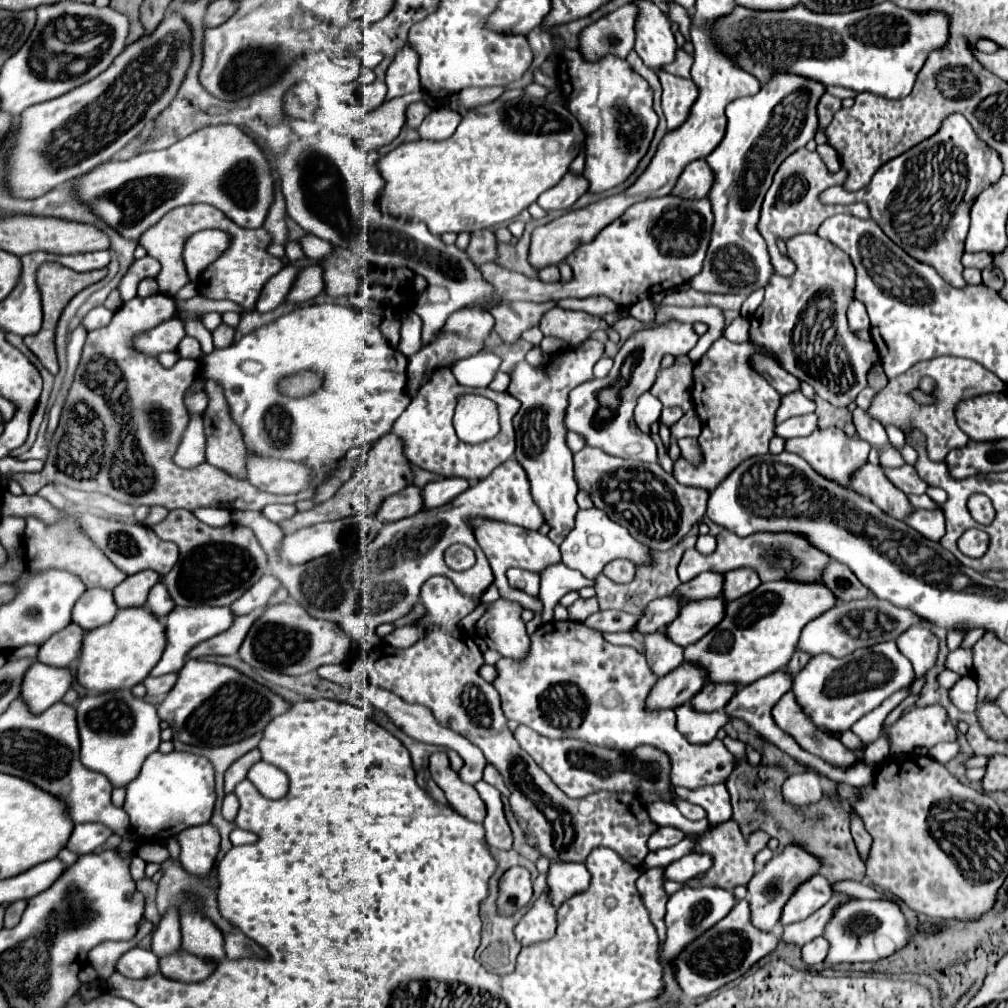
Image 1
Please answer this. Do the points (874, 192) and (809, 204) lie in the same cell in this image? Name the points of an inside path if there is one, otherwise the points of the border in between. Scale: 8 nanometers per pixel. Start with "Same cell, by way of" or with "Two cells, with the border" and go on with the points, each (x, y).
Two cells, with the border (842, 185), (826, 188), (819, 195), (820, 202), (827, 205), (864, 203), (869, 208), (871, 219)

